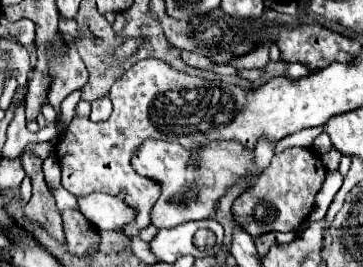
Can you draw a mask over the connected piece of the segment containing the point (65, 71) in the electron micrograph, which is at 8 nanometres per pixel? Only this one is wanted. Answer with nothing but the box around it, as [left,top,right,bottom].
[49,49,89,125]

